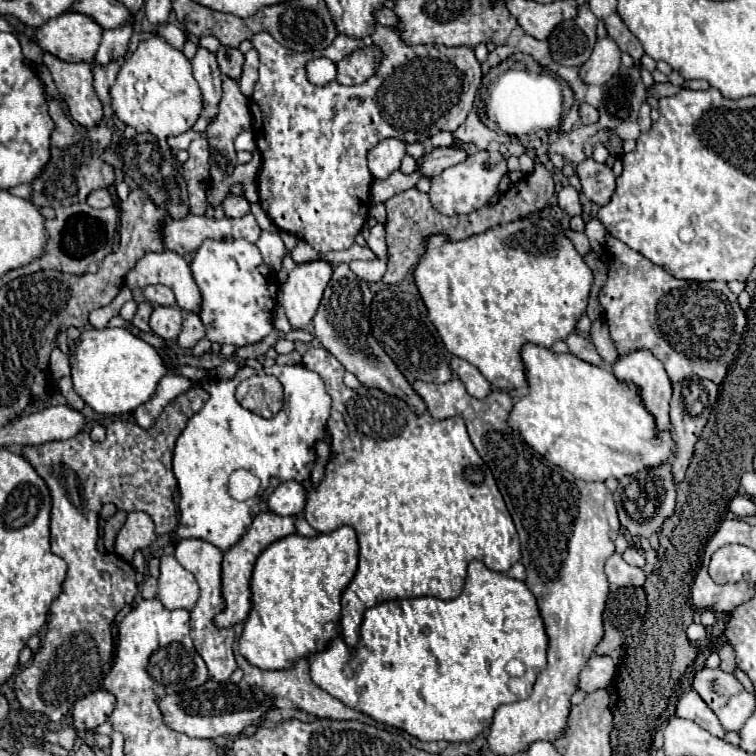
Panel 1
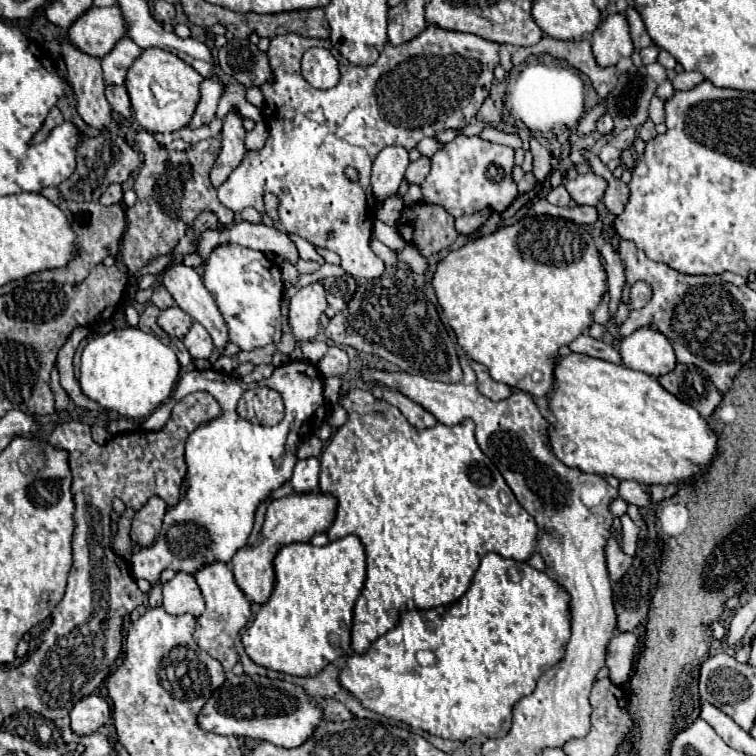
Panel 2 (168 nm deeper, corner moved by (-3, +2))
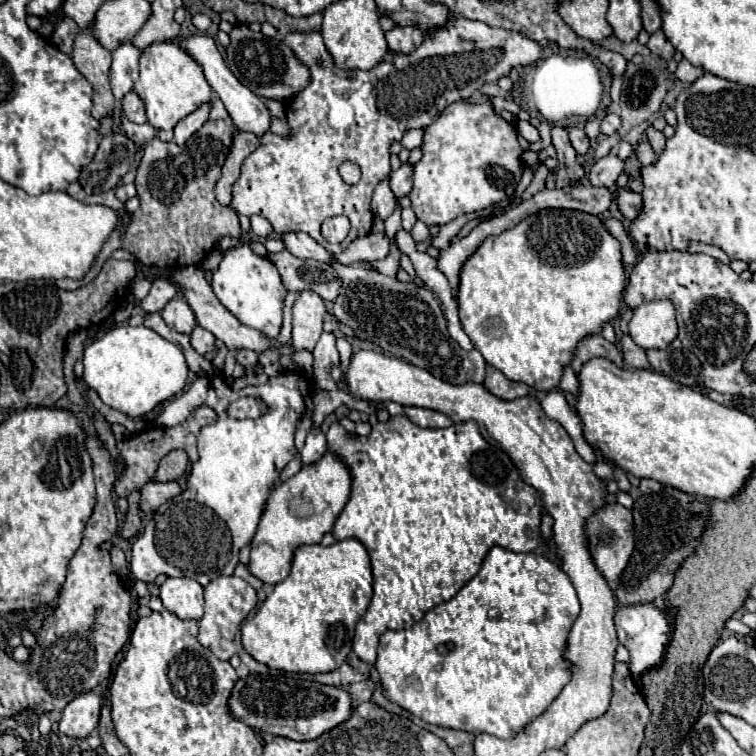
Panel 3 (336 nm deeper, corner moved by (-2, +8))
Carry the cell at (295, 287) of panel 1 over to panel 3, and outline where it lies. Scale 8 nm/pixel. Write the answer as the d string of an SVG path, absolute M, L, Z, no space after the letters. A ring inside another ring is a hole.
M315 291L299 293L299 299L293 305L293 347L313 351L321 333L325 303L315 295Z

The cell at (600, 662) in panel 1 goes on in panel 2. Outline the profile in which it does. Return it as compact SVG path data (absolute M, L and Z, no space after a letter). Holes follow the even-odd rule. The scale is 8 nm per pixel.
M620 633L610 639L606 651L606 667L608 679L614 685L622 685L630 677L636 651L638 651L638 637L634 633Z

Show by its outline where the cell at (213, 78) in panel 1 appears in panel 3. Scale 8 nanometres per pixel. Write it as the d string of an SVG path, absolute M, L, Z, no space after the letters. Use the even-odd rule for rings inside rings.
M203 105L203 107L199 107L195 113L187 115L185 119L181 119L181 121L175 125L175 129L173 129L173 143L183 145L183 143L207 121L209 109L211 109L211 105Z

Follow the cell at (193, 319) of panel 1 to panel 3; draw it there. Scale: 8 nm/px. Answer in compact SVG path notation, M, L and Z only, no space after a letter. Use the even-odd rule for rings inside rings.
M197 325L197 327L193 329L193 333L191 333L191 345L193 345L193 349L195 349L197 353L201 353L201 355L211 353L211 351L215 351L215 335Z

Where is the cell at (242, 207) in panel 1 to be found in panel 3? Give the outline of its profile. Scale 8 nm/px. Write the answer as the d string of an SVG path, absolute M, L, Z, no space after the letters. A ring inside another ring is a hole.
M253 215L253 217L251 217L251 229L253 229L253 233L255 233L257 237L267 237L267 235L273 233L271 223L267 223L267 219L263 219L263 217L259 217L259 215Z

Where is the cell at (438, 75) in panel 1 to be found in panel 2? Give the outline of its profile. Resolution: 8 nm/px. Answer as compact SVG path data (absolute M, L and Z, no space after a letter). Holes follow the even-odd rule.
M428 25L418 37L402 45L386 43L376 63L352 65L346 57L340 55L338 49L332 47L330 41L316 41L288 33L270 39L268 61L274 81L260 87L264 95L262 115L268 125L266 145L260 151L250 151L240 167L236 167L232 175L220 185L220 203L232 211L254 207L262 215L262 223L272 225L284 233L296 233L312 245L334 251L342 259L342 269L352 277L382 277L384 261L380 261L368 245L376 219L376 197L370 187L372 161L376 153L382 151L386 145L402 145L406 149L412 149L424 137L436 137L444 129L466 127L482 107L492 87L492 71L498 65L498 43L486 41L472 33L452 33L436 25ZM310 47L324 47L338 59L342 79L330 91L314 89L300 73L302 53ZM318 109L322 113L322 119L314 121L306 117L306 113ZM348 167L354 167L358 171L356 181L346 177ZM266 191L278 197L278 221L272 221L264 211L262 197Z

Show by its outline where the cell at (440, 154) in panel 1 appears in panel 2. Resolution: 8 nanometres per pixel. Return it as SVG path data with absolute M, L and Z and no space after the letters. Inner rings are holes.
M422 155L418 161L412 161L412 163L408 165L408 171L406 171L408 183L418 183L418 185L422 185L422 181L426 179L426 175L430 173L430 167L432 167L430 157L424 157L424 155Z

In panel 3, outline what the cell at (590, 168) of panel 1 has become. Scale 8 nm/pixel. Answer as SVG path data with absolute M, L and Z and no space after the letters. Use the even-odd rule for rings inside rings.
M619 189L617 193L617 203L619 203L619 209L621 213L629 219L629 221L635 221L641 207L643 207L643 199L639 193L629 193L625 189Z

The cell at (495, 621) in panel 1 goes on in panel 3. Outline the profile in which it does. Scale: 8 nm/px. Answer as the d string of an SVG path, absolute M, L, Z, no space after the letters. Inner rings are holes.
M493 547L487 553L479 573L451 601L445 601L445 603L433 607L423 617L423 621L413 625L411 631L387 631L385 635L381 635L375 669L379 673L379 677L381 677L383 693L393 703L401 705L403 709L411 711L413 715L421 717L423 721L435 723L435 725L441 725L441 727L469 731L469 733L485 731L485 733L495 735L499 739L511 739L519 731L523 731L535 717L539 717L551 705L551 701L561 693L561 689L569 683L569 679L571 679L571 663L563 657L563 651L567 647L569 629L575 623L577 615L579 615L579 599L577 599L575 587L573 587L571 579L567 577L567 573L557 563L553 563L545 555L535 554L534 552L528 554L513 553L513 551L503 549L503 547Z

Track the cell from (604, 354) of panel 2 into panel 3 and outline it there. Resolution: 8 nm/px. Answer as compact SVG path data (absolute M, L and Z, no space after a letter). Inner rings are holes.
M591 335L587 339L583 339L577 347L577 353L571 361L571 369L575 375L579 375L581 367L589 361L589 359L595 359L595 357L603 357L603 359L609 359L611 363L615 363L617 367L623 367L623 357L621 357L621 351L617 349L617 345L613 343L607 343L601 335Z

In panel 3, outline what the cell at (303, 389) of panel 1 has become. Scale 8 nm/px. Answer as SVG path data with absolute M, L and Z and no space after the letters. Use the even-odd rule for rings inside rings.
M281 373L277 377L271 377L267 385L259 387L245 387L241 391L233 391L227 381L221 375L207 375L207 377L195 377L189 387L181 393L179 399L191 399L191 407L209 405L217 411L219 419L215 425L207 425L201 429L197 437L197 449L199 449L199 461L193 463L191 475L187 479L187 489L163 503L151 517L151 521L145 525L143 535L137 537L133 543L131 553L131 571L137 579L151 583L157 575L167 577L189 577L201 583L203 587L217 579L219 575L233 575L235 567L239 565L239 551L241 547L249 545L257 523L261 519L261 513L265 509L267 497L279 479L279 473L283 467L297 455L297 449L293 445L295 427L303 413L303 399L307 395L307 381L301 375L295 373ZM241 397L259 397L267 405L267 413L259 419L233 419L227 415L229 403L241 399Z

